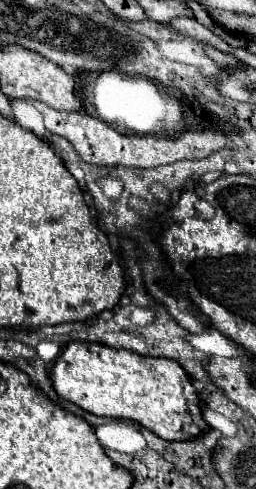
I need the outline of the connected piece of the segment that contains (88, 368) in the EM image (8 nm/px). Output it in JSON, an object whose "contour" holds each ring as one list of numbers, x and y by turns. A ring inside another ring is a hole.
{"contour":[[72,341,52,365,52,381,60,397,82,409,102,417,140,423,164,439,194,439,210,429,202,417,196,387,174,359,144,357,128,349]]}

